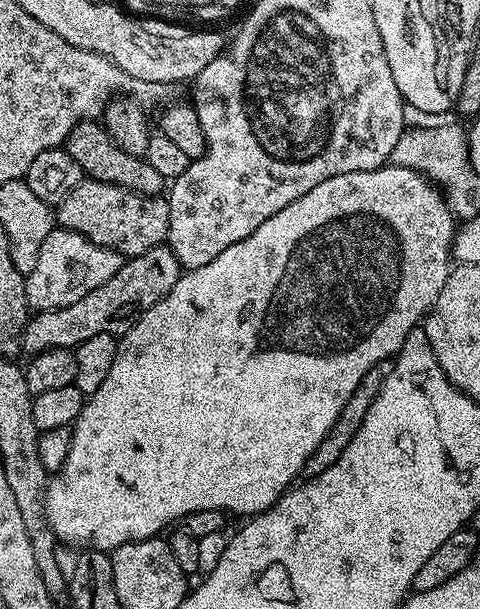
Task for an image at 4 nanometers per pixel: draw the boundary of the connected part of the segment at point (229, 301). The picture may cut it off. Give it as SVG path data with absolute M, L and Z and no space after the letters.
M385 165L373 171L342 173L338 177L330 177L330 181L322 181L322 185L314 185L314 189L310 189L310 193L298 197L298 201L290 201L290 205L286 205L286 209L278 209L278 213L274 213L274 217L270 217L270 221L262 221L262 225L258 225L258 229L254 229L254 233L250 233L250 237L230 245L230 249L222 249L222 253L218 253L218 257L214 257L214 261L206 261L206 265L193 271L184 271L174 285L174 289L170 289L170 293L166 293L166 297L162 297L162 301L158 301L153 307L142 312L139 321L129 331L125 331L123 335L119 336L114 365L110 365L110 373L106 376L106 381L102 381L102 385L98 385L98 389L92 395L87 396L82 413L71 426L70 453L59 471L47 480L47 486L43 493L44 515L48 519L49 528L55 538L61 544L72 549L91 549L111 553L127 543L155 539L163 532L160 530L170 526L175 519L176 522L182 521L186 516L199 511L222 511L229 516L251 517L274 506L280 500L281 495L297 482L296 474L299 476L303 472L304 463L310 457L310 453L314 453L314 449L318 449L322 440L331 433L332 426L340 420L340 414L346 401L350 401L350 397L358 389L358 385L363 381L369 369L378 361L392 359L402 349L402 345L408 340L410 333L421 326L422 320L431 310L439 290L446 283L449 270L453 266L452 239L456 235L457 226L457 220L445 202L440 187L433 183L428 176L420 175L414 169Z

